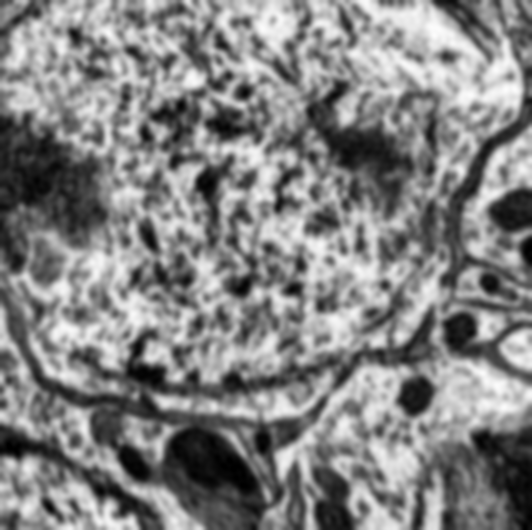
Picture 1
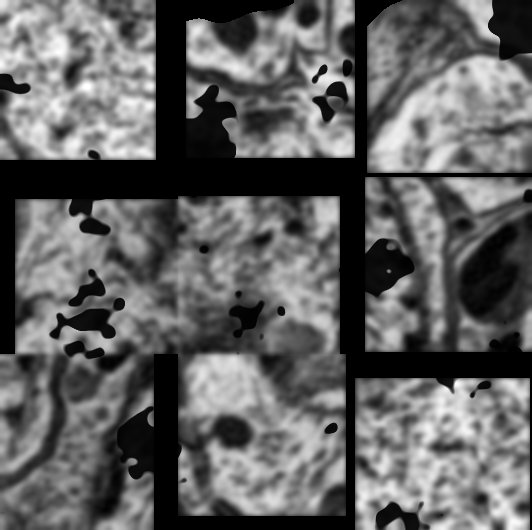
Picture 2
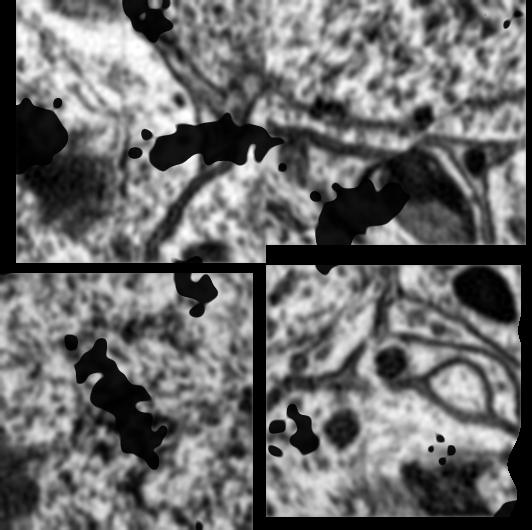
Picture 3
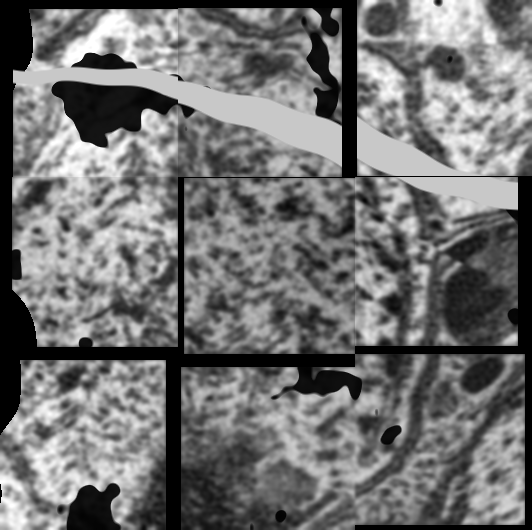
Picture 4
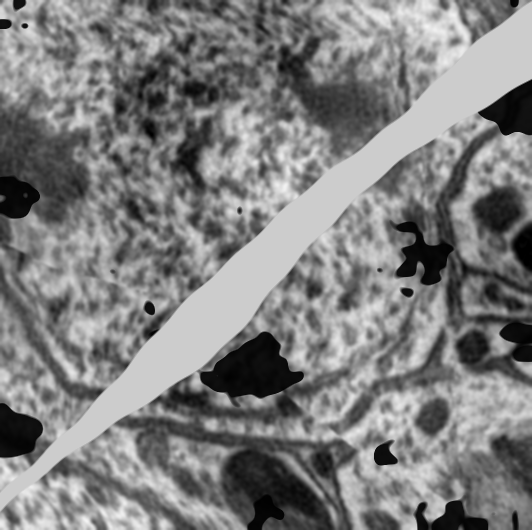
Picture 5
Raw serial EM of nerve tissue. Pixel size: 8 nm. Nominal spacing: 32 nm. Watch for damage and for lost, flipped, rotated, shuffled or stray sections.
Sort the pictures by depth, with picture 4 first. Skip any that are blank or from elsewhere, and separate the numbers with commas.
4, 2, 1, 5, 3

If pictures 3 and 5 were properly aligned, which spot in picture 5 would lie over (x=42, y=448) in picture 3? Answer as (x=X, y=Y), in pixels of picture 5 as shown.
(x=86, y=132)

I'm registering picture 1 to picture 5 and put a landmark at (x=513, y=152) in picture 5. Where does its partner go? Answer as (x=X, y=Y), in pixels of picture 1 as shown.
(x=528, y=155)

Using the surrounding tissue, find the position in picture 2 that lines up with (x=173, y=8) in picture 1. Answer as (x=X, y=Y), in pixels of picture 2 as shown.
(x=21, y=37)

